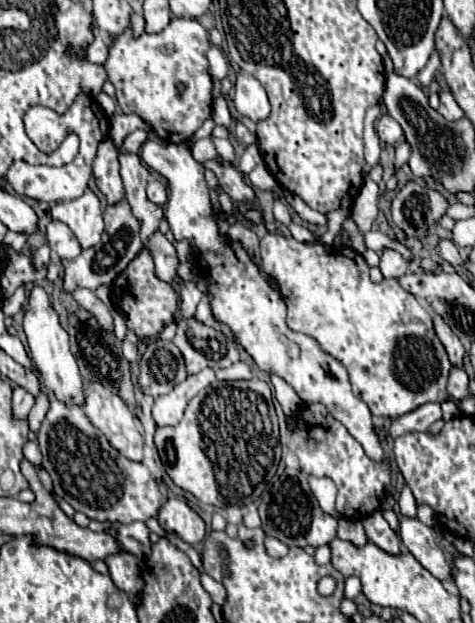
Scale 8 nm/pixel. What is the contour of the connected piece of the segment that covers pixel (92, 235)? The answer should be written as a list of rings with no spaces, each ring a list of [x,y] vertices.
[[[87,189],[73,201],[51,205],[51,217],[65,223],[77,237],[83,249],[97,245],[103,235],[103,211],[97,195]]]

